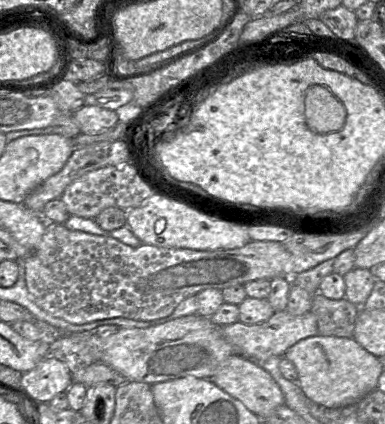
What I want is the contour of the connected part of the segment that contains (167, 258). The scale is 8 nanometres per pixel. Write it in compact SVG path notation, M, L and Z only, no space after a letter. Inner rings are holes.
M47 223L39 248L24 259L28 292L38 307L48 314L74 325L110 318L150 321L170 315L185 298L206 289L224 289L258 279L284 276L284 265L290 259L282 242L251 241L243 247L219 250L158 247L141 244L131 247L114 238L82 231L71 231L64 224Z

